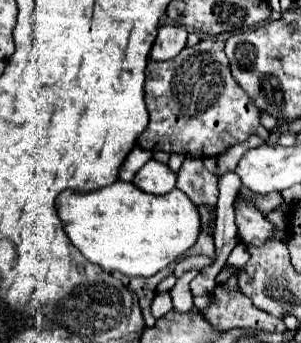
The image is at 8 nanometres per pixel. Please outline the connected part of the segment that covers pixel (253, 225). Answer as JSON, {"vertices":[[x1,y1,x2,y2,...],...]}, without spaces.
{"vertices":[[239,197,235,201,235,223,241,241,249,245,263,245,267,239,275,237,275,225,267,221,253,205,243,203]]}

